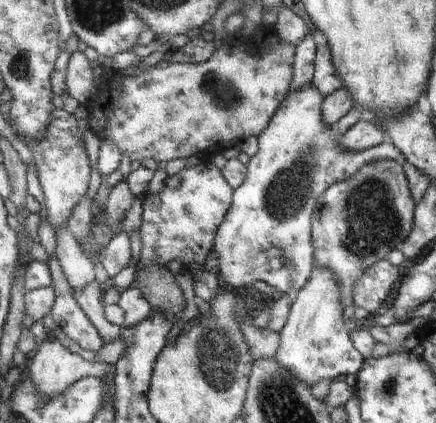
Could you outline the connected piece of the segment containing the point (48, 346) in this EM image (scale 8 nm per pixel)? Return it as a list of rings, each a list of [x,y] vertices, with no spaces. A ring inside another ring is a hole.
[[[56,336],[53,338],[45,337],[39,343],[34,353],[29,356],[25,369],[25,373],[34,382],[36,389],[39,389],[40,393],[47,396],[62,393],[69,385],[72,385],[80,378],[94,376],[104,379],[108,376],[113,377],[114,372],[115,366],[112,364],[89,362],[75,352],[72,352],[72,350],[68,350]]]

